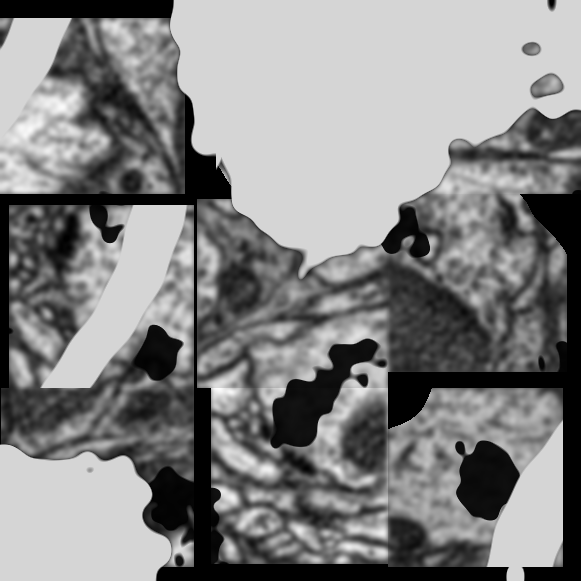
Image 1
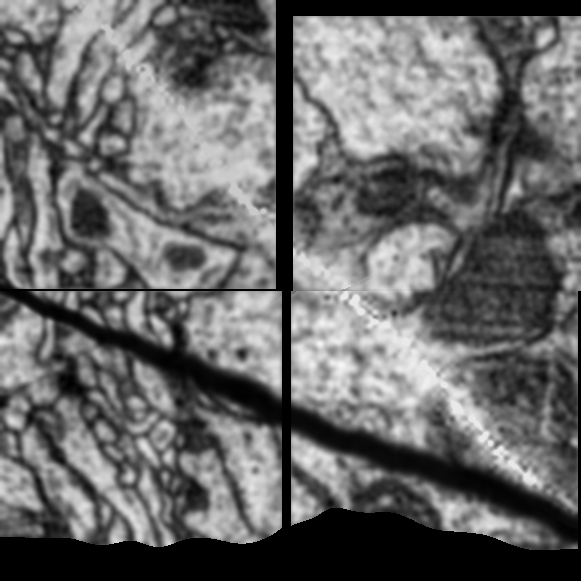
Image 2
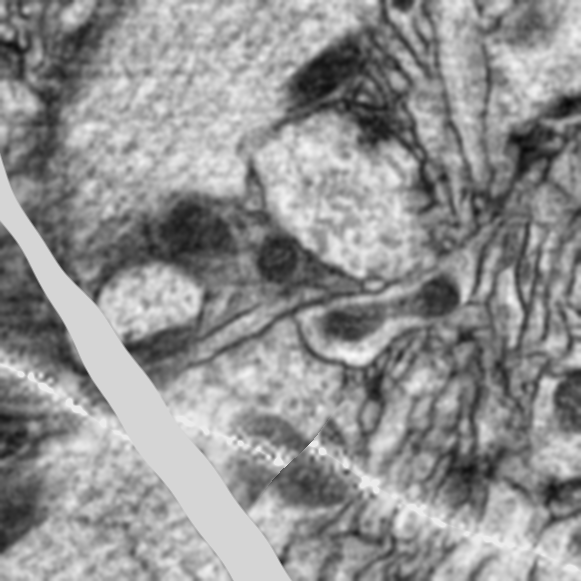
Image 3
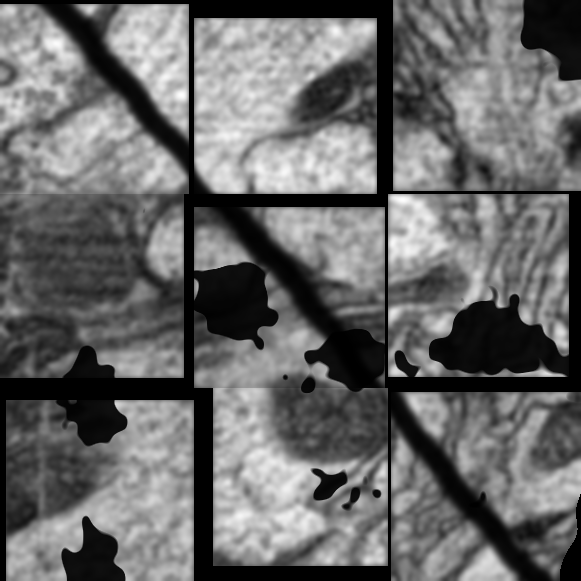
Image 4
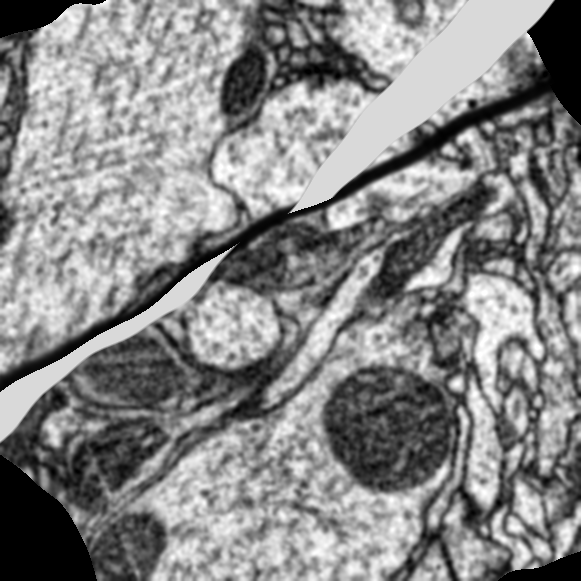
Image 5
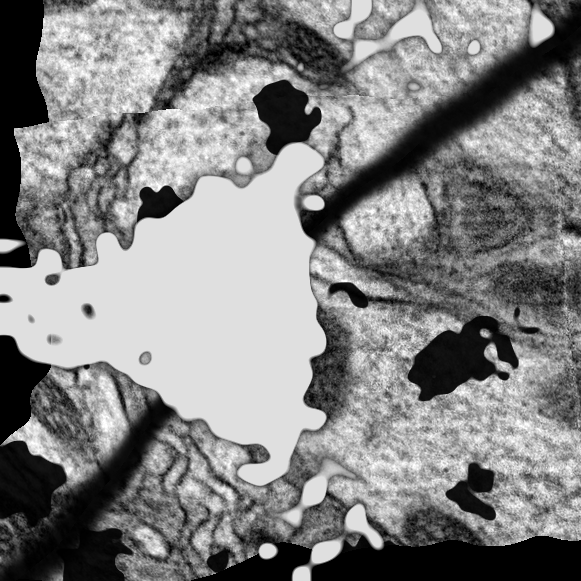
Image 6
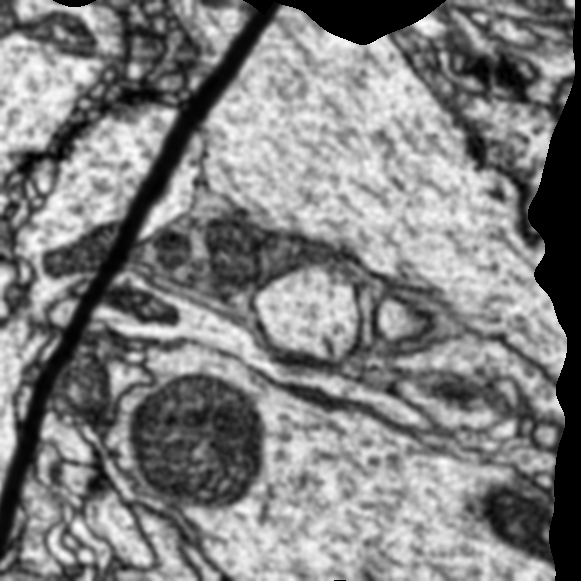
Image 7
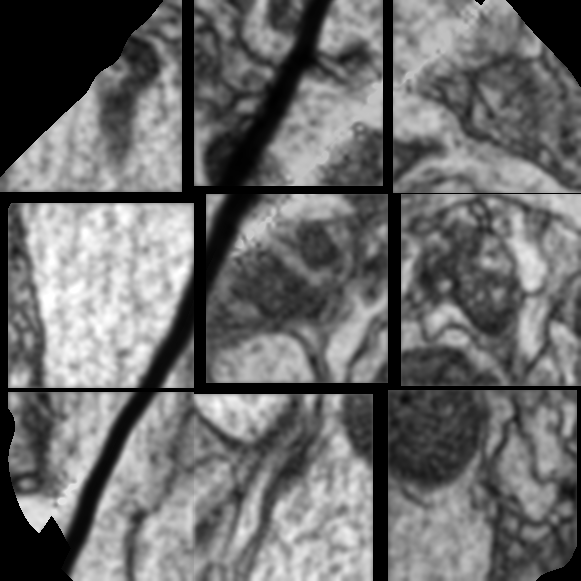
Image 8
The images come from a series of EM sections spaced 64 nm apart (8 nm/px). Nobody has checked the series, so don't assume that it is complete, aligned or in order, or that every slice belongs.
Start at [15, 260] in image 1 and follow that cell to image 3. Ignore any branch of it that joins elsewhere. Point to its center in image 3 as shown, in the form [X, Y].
[429, 131]

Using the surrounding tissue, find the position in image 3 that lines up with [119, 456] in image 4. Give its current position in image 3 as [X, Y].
[32, 506]

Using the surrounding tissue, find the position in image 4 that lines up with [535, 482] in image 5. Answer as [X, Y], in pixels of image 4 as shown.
[420, 528]

